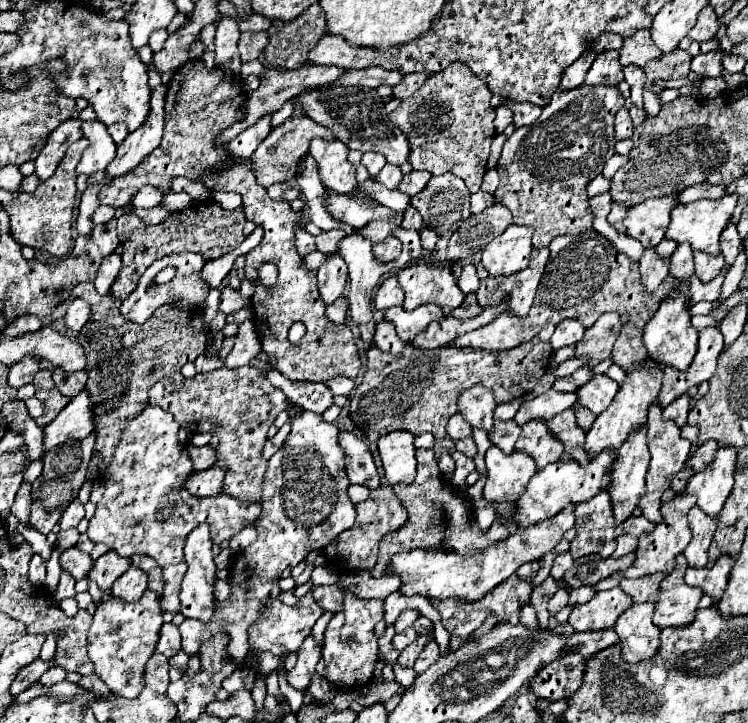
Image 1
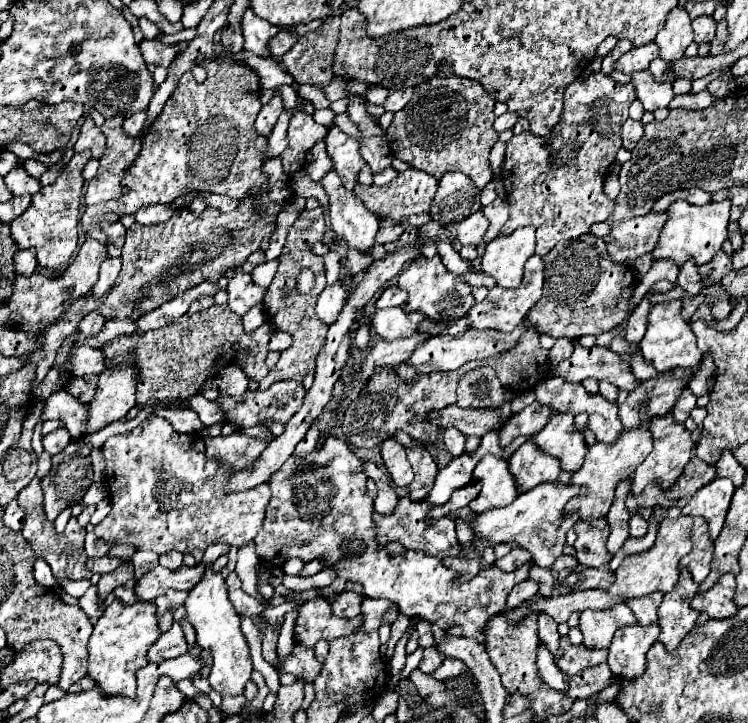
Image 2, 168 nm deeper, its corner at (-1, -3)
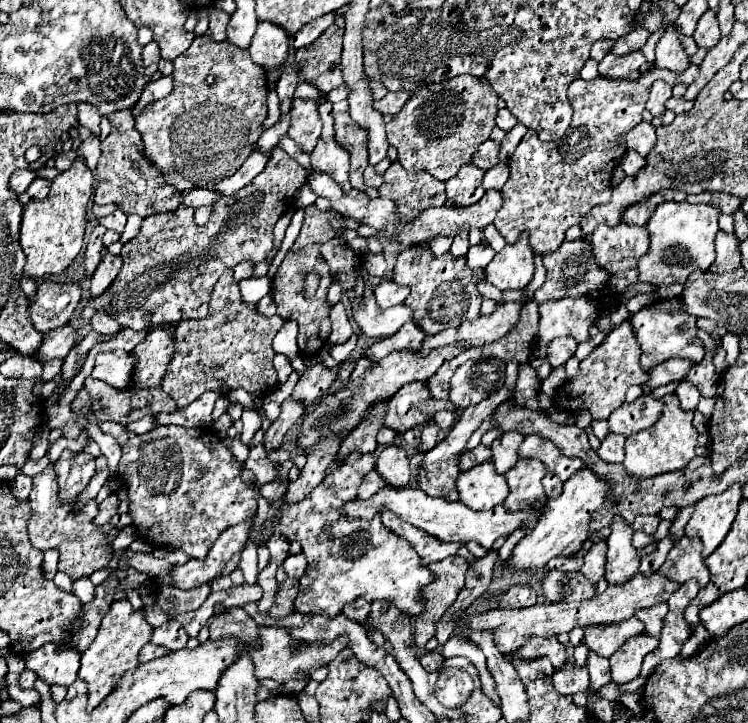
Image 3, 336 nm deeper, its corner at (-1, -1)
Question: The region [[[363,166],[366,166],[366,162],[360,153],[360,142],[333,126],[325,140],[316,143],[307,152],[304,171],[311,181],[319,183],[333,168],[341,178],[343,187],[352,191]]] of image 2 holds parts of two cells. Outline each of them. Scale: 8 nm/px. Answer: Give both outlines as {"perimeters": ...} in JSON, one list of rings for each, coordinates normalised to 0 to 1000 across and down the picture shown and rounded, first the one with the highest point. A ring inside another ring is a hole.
{"perimeters":[[[[448,174],[441,177],[433,196],[448,241],[456,246],[459,259],[464,264],[471,264],[479,253],[483,234],[489,230],[481,212],[481,196]]],[[[425,196],[410,210],[409,225],[406,225],[406,237],[410,239],[416,250],[421,253],[429,252],[440,237],[443,237],[445,225],[437,216],[434,196]]]]}

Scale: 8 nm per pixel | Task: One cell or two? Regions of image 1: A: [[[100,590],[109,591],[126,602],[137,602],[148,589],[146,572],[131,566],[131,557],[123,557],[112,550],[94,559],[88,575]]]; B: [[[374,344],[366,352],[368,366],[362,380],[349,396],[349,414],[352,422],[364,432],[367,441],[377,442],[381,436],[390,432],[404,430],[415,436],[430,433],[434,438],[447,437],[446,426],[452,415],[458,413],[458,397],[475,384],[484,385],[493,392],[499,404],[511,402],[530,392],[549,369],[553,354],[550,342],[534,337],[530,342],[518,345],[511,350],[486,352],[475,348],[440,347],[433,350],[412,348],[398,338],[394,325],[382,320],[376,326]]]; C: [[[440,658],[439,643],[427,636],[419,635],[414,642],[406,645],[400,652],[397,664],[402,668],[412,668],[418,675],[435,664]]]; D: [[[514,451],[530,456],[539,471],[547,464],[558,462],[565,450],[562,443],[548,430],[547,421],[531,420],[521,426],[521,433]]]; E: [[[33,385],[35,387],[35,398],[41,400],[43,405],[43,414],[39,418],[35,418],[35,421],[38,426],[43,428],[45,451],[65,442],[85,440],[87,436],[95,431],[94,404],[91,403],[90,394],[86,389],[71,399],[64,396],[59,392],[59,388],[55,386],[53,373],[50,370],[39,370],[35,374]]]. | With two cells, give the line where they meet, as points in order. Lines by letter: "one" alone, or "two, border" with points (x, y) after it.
A: two, border (131, 566), (111, 586), (110, 591)
B: two, border (406, 343), (400, 355), (395, 355), (372, 345)
C: two, border (429, 639), (421, 649), (413, 667)
D: one
E: two, border (71, 399), (57, 414), (44, 428)

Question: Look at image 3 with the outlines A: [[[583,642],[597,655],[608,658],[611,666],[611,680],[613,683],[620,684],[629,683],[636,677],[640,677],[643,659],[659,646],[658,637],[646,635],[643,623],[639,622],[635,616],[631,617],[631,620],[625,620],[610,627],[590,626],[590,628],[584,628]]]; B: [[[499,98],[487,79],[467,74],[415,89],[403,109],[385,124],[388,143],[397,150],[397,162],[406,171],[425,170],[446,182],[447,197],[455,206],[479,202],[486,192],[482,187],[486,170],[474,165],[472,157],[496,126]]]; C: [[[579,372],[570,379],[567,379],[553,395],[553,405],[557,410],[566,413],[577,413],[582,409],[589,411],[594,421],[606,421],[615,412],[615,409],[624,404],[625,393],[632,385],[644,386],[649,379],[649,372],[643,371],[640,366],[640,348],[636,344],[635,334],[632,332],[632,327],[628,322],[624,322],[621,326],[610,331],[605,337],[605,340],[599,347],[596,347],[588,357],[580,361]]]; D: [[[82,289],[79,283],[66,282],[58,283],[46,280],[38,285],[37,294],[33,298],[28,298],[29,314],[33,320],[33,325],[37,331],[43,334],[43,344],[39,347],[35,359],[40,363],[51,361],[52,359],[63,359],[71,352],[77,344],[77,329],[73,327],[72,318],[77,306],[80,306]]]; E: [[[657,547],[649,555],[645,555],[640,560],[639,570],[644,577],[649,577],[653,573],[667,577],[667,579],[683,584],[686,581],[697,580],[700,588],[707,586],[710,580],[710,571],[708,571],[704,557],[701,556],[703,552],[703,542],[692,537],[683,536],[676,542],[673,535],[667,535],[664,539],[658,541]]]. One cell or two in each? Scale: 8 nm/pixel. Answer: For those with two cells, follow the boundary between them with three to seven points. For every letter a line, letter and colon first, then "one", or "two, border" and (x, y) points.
A: two, border (644, 632), (628, 639), (607, 657)
B: two, border (472, 162), (465, 164), (446, 182)
C: one
D: two, border (70, 323), (52, 328), (43, 334)
E: two, border (675, 541), (665, 560), (658, 567), (658, 571)

